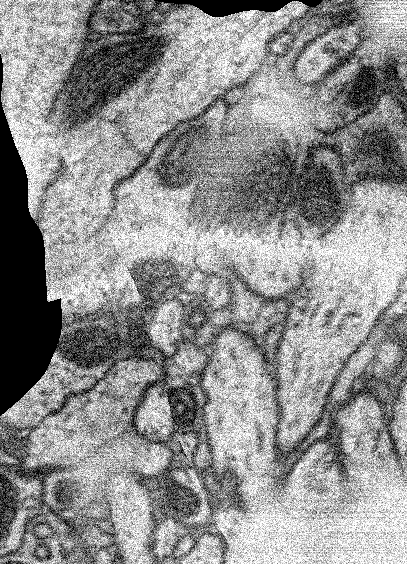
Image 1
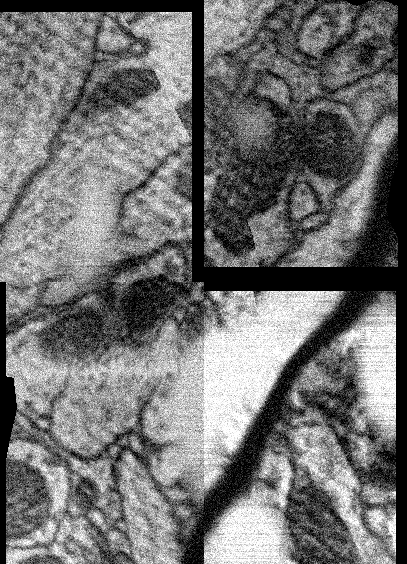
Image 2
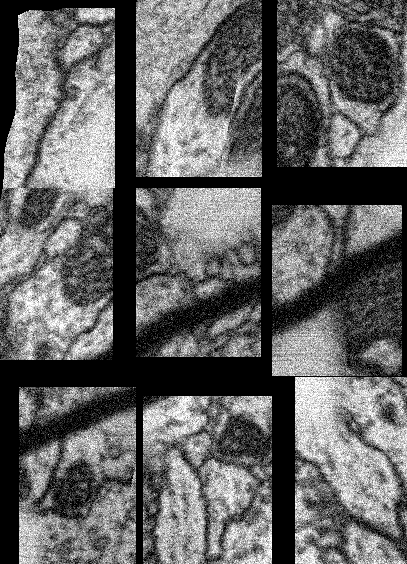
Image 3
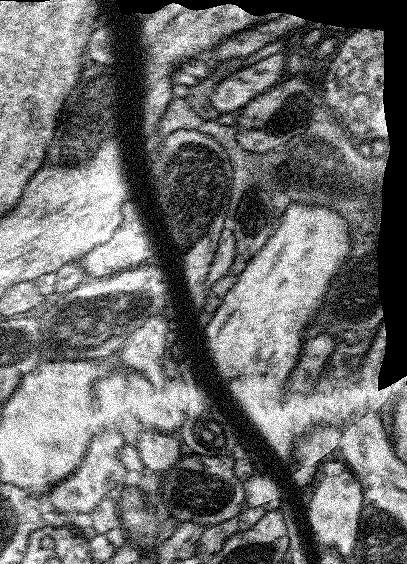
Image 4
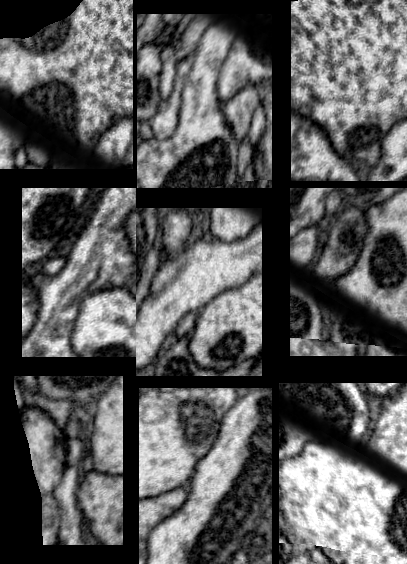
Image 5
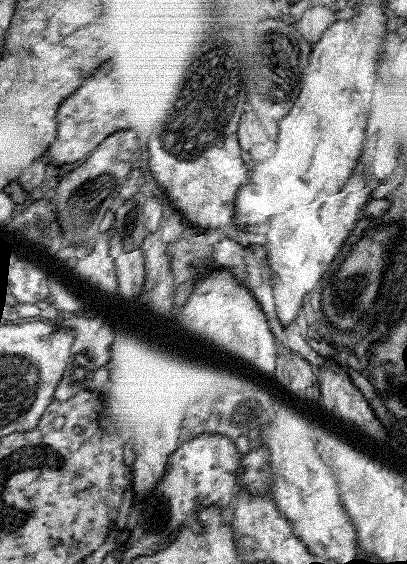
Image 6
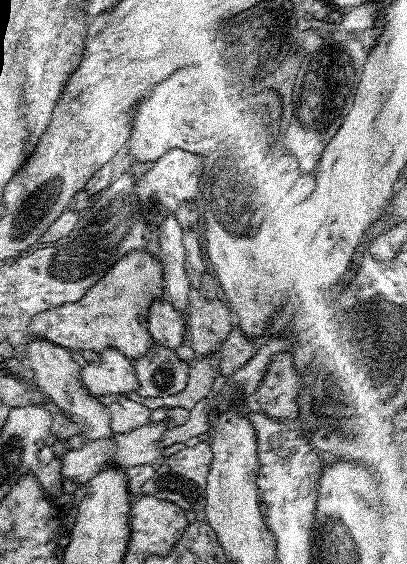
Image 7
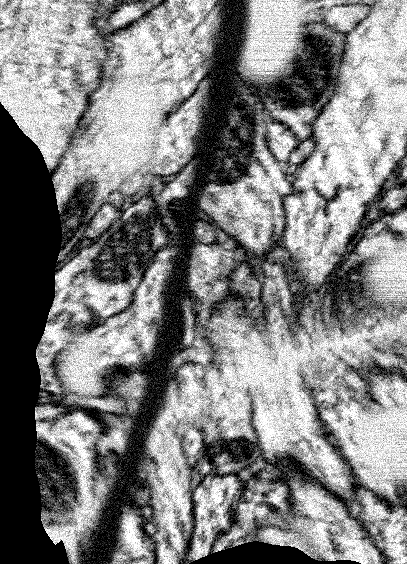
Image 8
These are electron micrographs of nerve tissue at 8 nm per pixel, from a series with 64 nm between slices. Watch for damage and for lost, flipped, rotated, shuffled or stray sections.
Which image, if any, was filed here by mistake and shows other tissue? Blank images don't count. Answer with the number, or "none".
5

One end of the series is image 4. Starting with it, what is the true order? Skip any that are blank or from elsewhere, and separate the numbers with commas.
4, 1, 2, 6, 8, 7, 3

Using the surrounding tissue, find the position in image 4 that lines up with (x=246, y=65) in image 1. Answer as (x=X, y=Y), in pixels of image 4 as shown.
(x=158, y=105)

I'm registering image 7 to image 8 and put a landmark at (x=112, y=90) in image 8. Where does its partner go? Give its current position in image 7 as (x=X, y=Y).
(x=88, y=73)

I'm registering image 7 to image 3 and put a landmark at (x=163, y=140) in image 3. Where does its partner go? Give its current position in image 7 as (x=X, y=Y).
(x=156, y=111)

